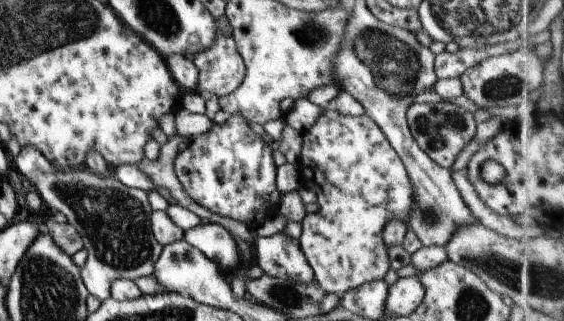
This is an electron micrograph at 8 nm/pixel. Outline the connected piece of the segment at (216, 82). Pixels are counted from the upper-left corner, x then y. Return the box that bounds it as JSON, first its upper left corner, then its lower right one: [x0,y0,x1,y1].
[192,29,244,99]

